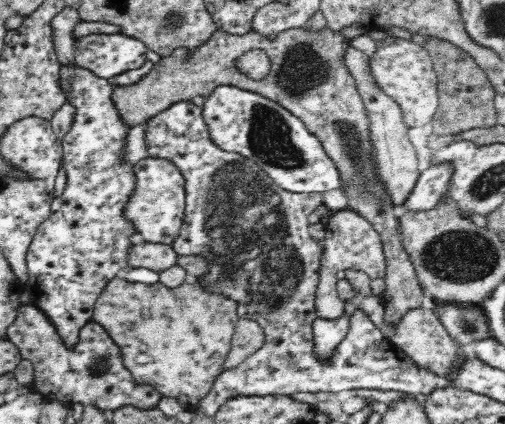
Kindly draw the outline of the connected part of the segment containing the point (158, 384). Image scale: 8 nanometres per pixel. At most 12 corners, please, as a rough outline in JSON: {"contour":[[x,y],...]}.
{"contour":[[115,276],[92,321],[137,384],[189,408],[225,370],[236,299]]}

